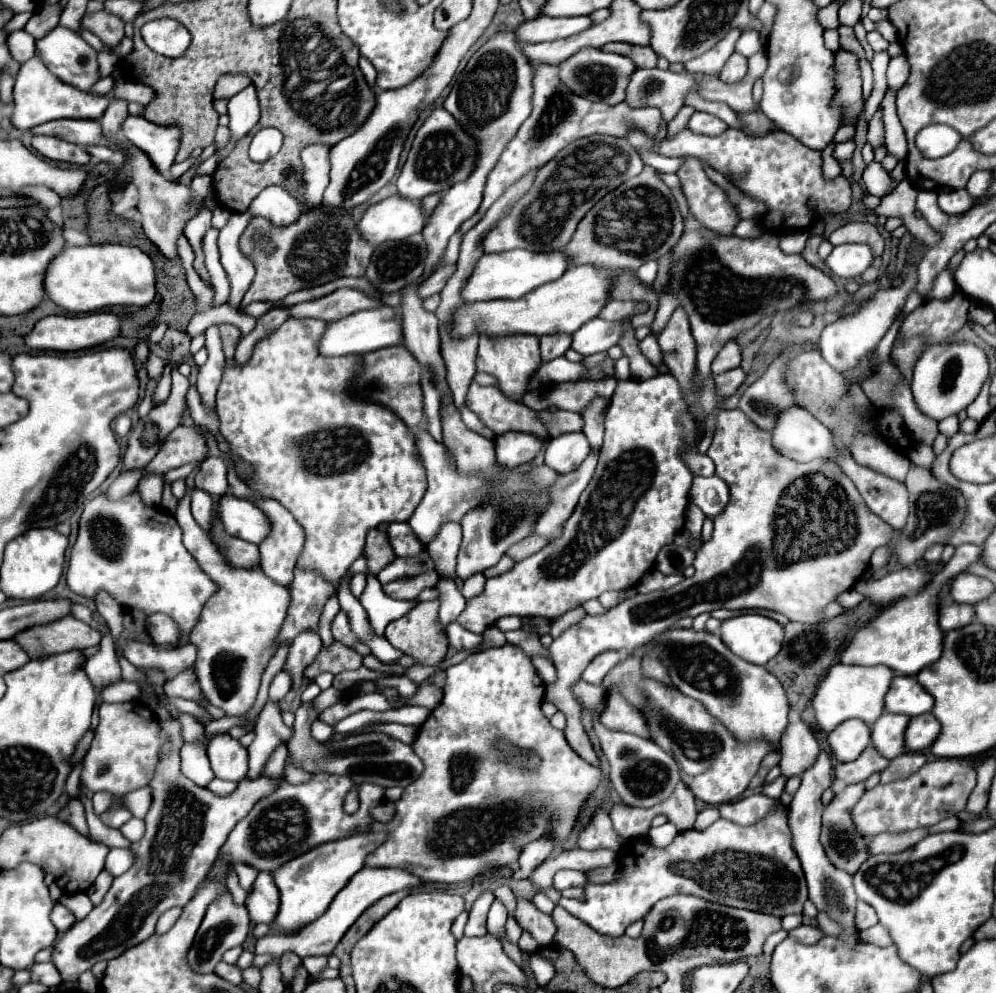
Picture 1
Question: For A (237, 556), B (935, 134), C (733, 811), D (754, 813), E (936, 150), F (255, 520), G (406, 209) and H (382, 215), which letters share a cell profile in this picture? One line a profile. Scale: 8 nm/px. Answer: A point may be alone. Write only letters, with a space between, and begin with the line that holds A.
A
B E
C D
F
G H

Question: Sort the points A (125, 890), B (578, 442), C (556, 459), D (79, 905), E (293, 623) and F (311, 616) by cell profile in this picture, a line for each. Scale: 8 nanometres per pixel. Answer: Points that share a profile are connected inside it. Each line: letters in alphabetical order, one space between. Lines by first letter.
A
B C
D
E F

